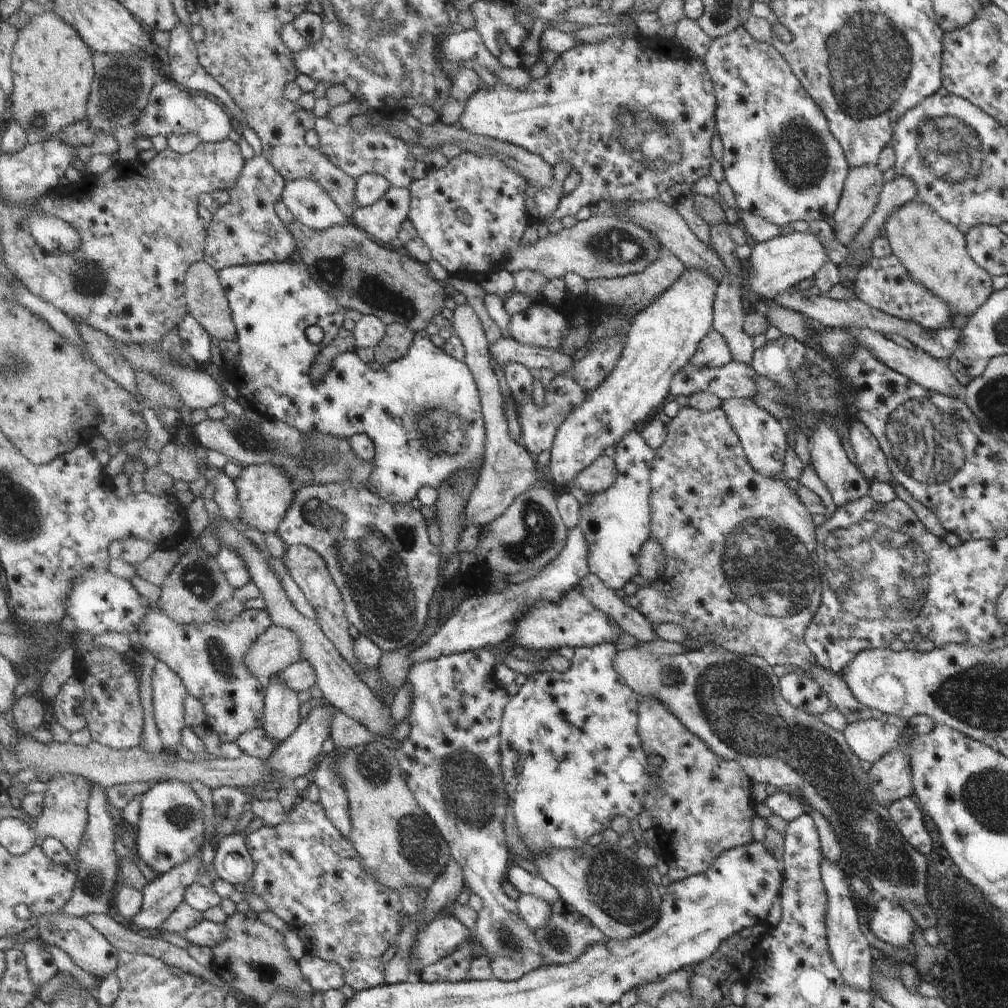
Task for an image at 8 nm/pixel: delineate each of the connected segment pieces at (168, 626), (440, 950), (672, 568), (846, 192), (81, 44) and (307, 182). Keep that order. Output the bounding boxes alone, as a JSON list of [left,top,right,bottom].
[[135,604,273,744],[410,914,473,971],[624,406,823,673],[831,166,883,247],[9,11,96,141],[282,178,349,230]]

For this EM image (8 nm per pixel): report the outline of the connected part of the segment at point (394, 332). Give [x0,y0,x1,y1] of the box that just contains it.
[374,324,416,365]

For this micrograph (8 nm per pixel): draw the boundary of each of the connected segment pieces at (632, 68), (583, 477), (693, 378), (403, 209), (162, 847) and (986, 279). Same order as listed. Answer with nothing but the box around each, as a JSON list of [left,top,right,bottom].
[[456,37,715,224],[573,455,617,494],[671,361,757,401],[354,186,412,247],[136,780,207,875],[883,200,992,314]]

